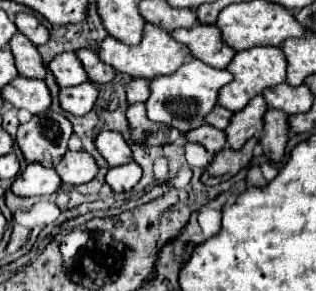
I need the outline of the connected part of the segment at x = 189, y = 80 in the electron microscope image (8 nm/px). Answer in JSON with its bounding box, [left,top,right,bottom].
[146,58,232,132]

